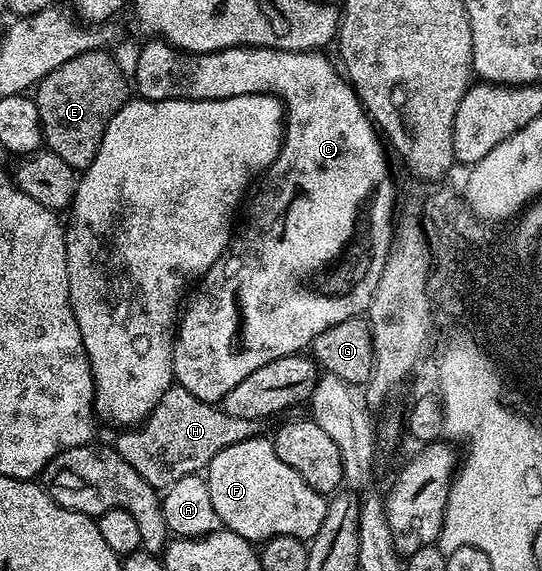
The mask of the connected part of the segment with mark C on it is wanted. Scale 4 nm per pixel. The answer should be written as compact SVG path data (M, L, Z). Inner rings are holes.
M163 38L149 39L148 45L140 48L140 57L134 66L134 88L145 100L221 100L234 98L242 94L255 92L269 96L279 96L286 113L287 134L280 145L280 152L276 161L264 172L258 180L258 190L251 193L248 204L248 217L244 225L235 229L228 249L220 255L218 262L210 266L208 273L199 281L200 289L191 296L178 320L176 343L172 346L172 374L179 387L190 390L194 398L207 404L219 405L242 378L254 374L258 366L266 366L266 362L274 362L283 356L295 356L303 353L311 345L322 330L334 326L338 322L346 322L350 318L367 313L368 305L372 303L378 282L382 278L382 270L386 266L388 249L392 246L394 235L394 220L392 224L392 207L396 204L396 184L392 181L392 172L388 169L388 160L384 157L385 145L382 143L381 133L378 131L373 119L369 116L364 105L356 97L356 90L348 83L345 73L339 67L332 65L332 60L320 50L307 52L287 52L281 48L254 48L251 46L237 46L235 48L222 48L217 52L181 52L173 48Z

